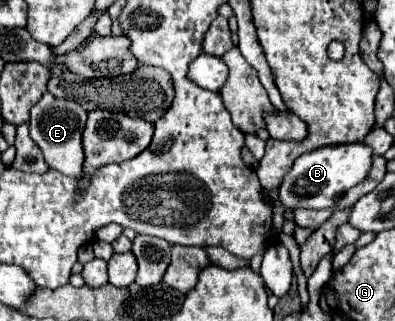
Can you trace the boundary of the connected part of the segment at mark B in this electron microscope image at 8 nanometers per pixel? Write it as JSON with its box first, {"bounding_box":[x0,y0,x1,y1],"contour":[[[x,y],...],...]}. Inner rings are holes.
{"bounding_box":[280,143,372,209],"contour":[[[340,143],[324,145],[320,149],[300,155],[280,185],[280,199],[288,209],[332,209],[344,193],[362,183],[372,167],[372,147],[366,143]]]}

